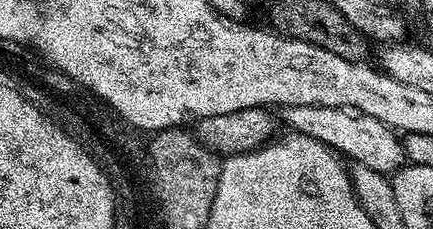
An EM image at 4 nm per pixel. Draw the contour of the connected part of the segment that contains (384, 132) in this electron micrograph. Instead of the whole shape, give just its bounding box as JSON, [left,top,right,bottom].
[281,105,405,175]

